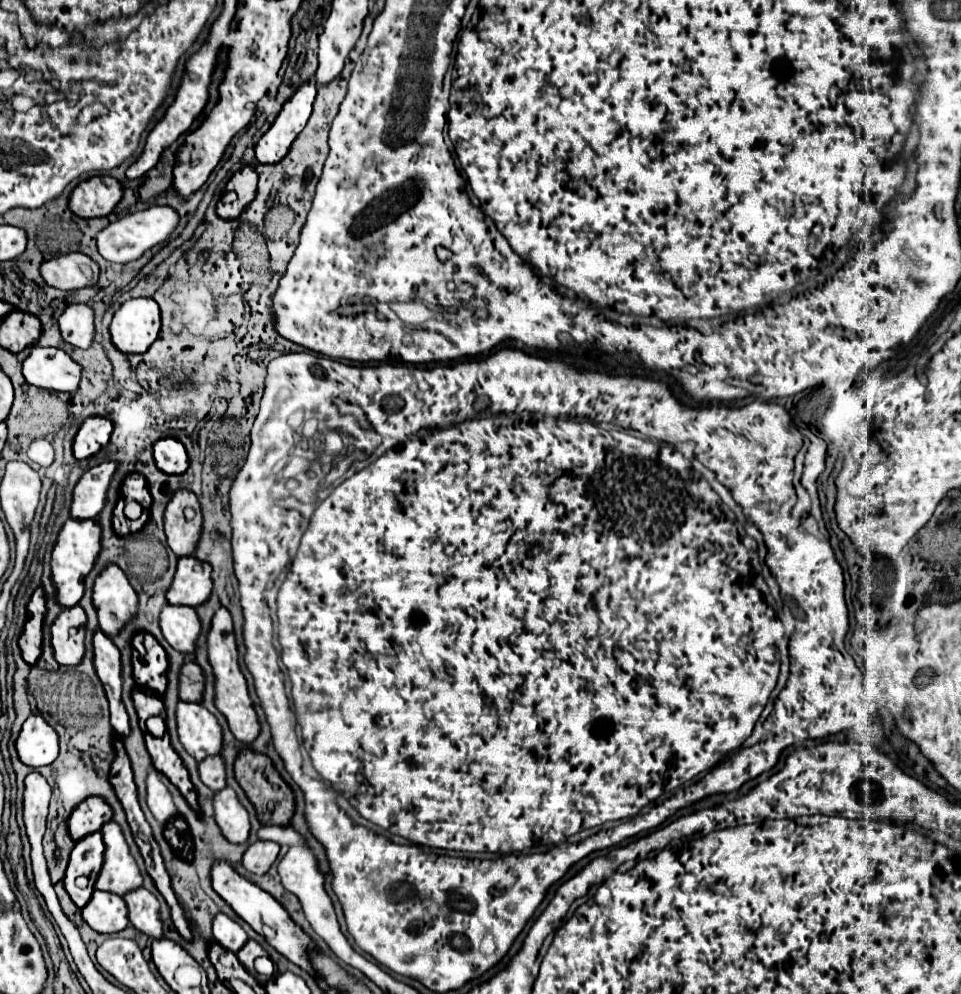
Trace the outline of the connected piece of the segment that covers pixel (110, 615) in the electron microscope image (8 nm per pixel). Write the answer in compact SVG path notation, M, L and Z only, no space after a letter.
M107 565L93 583L93 605L97 609L99 629L105 635L117 635L121 627L137 613L137 593L117 565Z

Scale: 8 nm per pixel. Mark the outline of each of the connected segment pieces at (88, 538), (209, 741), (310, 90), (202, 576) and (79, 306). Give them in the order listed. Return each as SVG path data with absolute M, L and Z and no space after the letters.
M67 519L55 539L51 553L51 583L55 587L55 599L61 607L77 605L83 595L83 577L93 569L93 561L101 549L101 527L97 521Z
M179 701L175 707L175 715L179 741L191 757L203 761L205 757L219 753L221 727L203 705Z
M309 79L291 95L291 99L285 101L269 131L265 131L255 145L255 157L259 163L277 163L287 155L291 143L301 133L311 115L315 93L317 83Z
M181 557L177 561L173 583L167 591L167 603L197 607L207 601L211 589L211 567L195 557Z
M71 303L59 317L59 331L65 343L87 349L95 335L93 309L83 303Z

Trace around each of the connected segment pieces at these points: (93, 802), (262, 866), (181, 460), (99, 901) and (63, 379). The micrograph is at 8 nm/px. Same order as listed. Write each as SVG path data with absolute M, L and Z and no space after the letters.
M89 797L83 803L79 803L69 815L67 819L69 837L73 841L79 841L89 833L99 831L101 825L105 825L111 817L113 811L101 797Z
M255 841L243 853L243 867L249 873L265 875L267 869L271 867L271 863L277 859L277 853L279 853L277 843L273 843L273 841Z
M163 437L153 445L153 459L157 469L167 475L181 475L189 467L189 457L183 443L173 437Z
M93 891L91 901L83 907L81 915L85 923L97 933L117 933L129 925L123 897L105 891Z
M35 345L23 361L23 377L41 389L73 393L81 381L81 367L61 349Z

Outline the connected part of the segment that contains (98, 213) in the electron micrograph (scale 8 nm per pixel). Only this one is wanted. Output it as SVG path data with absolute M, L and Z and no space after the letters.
M95 175L81 181L69 195L69 209L83 219L107 217L123 197L121 183L109 175Z

